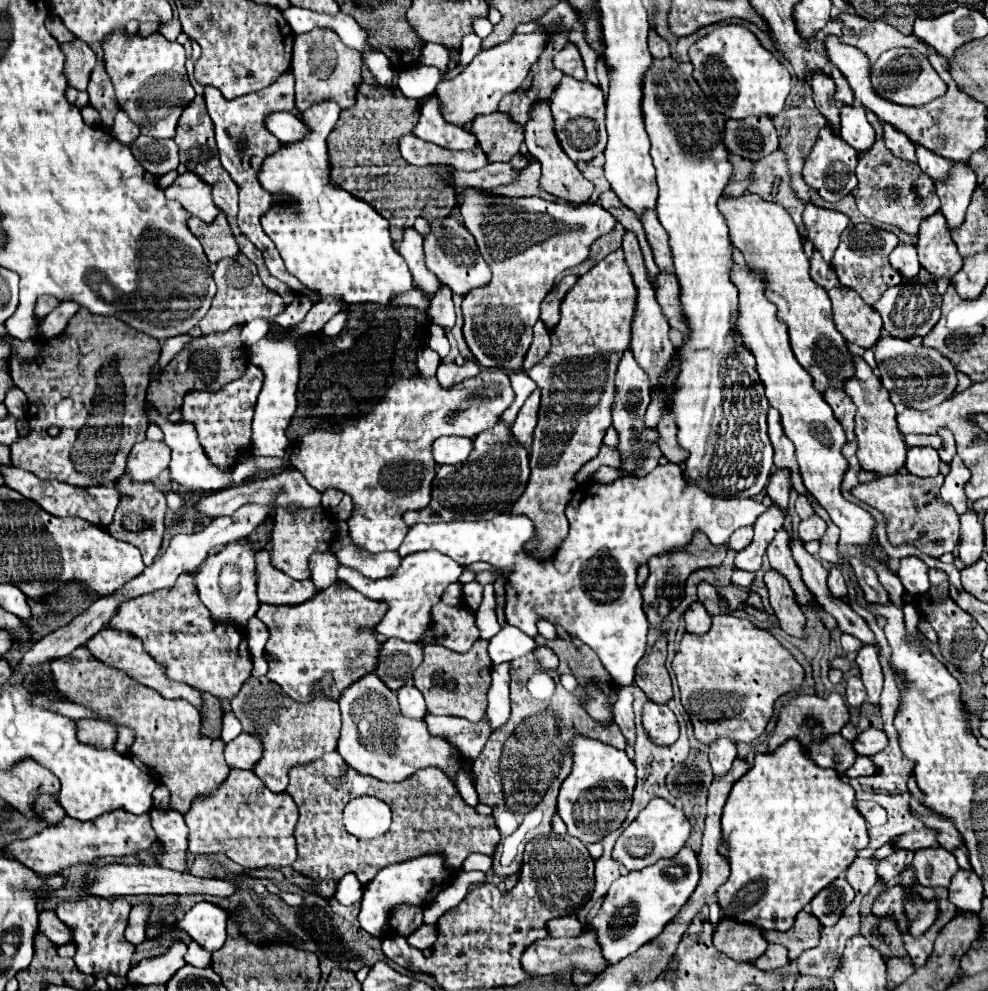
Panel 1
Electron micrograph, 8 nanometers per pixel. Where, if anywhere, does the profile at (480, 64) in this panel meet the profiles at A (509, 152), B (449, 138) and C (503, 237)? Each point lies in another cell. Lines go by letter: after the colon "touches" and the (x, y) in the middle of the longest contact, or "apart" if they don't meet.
A: touches (483, 114)
B: touches (442, 113)
C: apart

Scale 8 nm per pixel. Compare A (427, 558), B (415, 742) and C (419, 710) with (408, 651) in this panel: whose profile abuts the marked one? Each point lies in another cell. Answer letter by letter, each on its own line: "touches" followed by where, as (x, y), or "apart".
A: touches (402, 640)
B: touches (384, 683)
C: touches (403, 685)

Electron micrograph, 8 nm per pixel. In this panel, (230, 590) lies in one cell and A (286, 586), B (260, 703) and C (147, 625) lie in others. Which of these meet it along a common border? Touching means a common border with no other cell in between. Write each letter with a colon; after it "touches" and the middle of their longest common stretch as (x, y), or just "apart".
A: touches (256, 577)
B: apart
C: touches (207, 607)

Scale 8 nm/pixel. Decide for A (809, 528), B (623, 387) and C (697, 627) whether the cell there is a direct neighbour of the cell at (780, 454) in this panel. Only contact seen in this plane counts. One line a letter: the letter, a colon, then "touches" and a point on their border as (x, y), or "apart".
A: touches (820, 517)
B: apart
C: apart

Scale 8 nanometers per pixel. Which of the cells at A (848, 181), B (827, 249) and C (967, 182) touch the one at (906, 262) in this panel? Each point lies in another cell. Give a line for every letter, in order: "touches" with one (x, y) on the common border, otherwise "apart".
A: apart
B: apart
C: apart

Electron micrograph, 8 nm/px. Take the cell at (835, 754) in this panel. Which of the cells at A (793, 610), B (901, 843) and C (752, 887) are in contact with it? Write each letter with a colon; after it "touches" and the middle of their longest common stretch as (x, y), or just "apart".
A: apart
B: apart
C: touches (819, 765)

